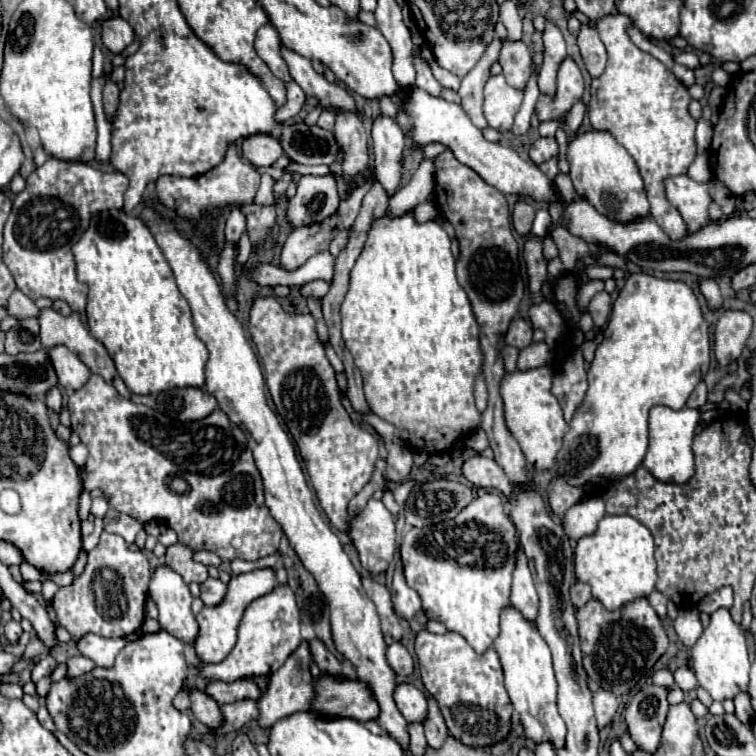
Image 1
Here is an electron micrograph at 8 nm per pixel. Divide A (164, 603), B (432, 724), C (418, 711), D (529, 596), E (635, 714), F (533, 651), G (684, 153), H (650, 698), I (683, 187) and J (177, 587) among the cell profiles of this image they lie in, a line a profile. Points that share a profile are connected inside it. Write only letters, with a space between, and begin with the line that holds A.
A J
B
C
D
E H
F
G
I

